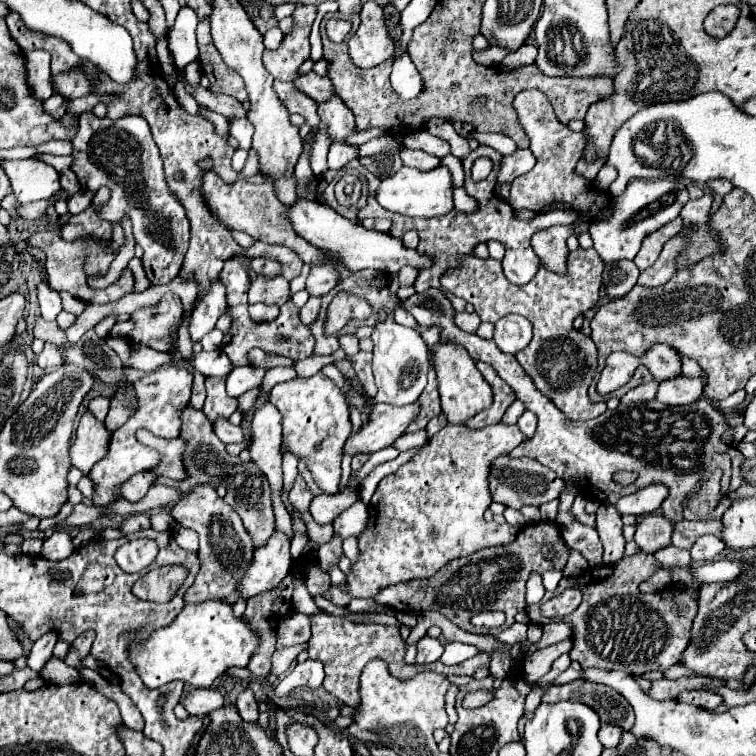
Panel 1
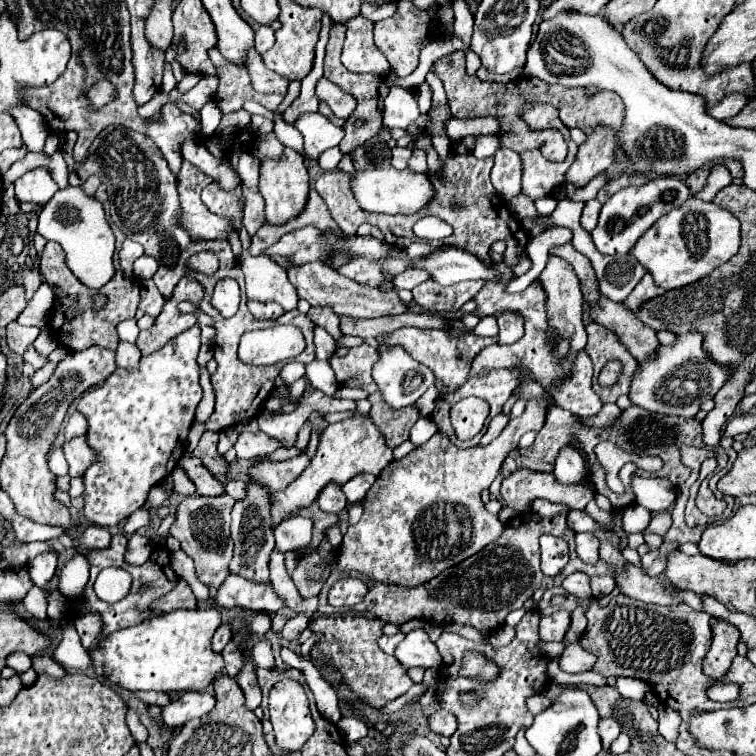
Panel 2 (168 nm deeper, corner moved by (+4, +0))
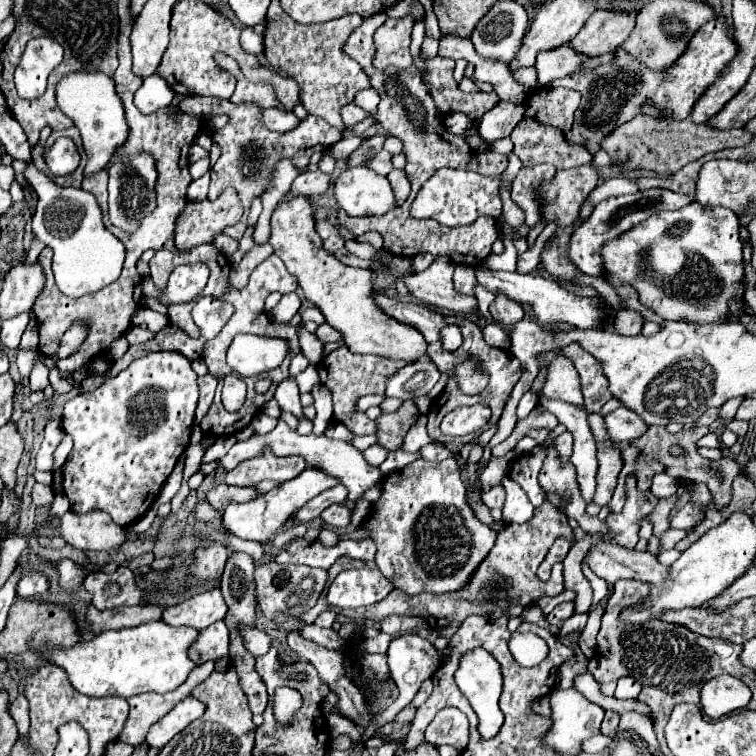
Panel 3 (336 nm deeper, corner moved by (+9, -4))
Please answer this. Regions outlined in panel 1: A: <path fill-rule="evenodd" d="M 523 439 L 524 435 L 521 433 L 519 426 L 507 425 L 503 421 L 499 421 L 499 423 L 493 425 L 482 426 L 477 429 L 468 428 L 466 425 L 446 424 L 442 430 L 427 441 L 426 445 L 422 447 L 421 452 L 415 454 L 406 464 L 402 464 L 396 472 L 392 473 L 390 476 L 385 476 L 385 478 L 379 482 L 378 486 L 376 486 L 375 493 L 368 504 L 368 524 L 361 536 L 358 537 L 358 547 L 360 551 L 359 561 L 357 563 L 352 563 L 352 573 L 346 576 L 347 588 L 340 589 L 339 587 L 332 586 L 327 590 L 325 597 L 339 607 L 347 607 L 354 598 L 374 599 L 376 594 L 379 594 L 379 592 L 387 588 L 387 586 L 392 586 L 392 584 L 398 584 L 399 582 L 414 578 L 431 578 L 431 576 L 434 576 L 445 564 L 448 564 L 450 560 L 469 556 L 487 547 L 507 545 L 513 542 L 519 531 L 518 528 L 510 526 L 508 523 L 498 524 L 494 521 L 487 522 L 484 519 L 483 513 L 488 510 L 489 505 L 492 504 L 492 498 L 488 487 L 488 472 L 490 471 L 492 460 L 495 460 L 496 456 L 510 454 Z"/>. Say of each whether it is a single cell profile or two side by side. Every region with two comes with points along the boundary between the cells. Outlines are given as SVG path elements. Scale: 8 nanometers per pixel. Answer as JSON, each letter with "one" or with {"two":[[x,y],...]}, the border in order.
{"A":"one"}

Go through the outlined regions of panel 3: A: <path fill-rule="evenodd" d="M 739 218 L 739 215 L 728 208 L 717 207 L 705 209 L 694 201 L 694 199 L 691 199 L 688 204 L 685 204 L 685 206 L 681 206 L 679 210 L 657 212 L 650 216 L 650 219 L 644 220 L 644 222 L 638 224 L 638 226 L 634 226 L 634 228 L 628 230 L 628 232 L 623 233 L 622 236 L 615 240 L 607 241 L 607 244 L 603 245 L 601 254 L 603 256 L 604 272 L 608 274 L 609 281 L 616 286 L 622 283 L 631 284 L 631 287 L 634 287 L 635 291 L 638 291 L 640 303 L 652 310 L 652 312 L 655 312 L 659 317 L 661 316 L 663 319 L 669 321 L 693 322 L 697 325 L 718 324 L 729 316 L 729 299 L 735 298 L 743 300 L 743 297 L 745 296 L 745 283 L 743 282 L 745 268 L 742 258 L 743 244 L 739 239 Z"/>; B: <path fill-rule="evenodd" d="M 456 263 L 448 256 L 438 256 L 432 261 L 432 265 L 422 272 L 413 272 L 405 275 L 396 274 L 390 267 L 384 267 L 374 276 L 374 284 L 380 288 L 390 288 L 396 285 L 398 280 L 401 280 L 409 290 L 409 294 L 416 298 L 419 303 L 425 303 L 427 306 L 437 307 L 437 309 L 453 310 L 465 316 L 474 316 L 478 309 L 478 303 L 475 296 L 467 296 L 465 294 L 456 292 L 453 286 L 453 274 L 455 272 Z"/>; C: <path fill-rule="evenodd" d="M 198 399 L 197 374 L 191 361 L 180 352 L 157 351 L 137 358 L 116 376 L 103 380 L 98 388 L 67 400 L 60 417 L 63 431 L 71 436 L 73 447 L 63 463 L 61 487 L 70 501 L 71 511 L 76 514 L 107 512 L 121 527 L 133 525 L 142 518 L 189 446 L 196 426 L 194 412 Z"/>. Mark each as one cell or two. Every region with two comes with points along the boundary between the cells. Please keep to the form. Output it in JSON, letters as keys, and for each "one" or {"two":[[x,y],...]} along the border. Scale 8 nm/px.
{"A":"one","B":"one","C":"one"}

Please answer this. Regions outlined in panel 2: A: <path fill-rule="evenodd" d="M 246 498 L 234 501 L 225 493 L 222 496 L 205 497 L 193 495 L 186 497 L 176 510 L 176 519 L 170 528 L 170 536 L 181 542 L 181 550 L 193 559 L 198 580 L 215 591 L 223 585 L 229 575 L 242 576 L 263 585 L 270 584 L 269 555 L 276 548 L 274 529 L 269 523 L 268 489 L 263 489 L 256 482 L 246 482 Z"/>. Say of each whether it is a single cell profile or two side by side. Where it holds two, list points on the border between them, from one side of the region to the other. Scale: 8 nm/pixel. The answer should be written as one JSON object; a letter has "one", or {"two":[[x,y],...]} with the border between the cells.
{"A":{"two":[[234,501],[229,526],[229,535],[233,542],[233,553],[227,567],[230,574]]}}

